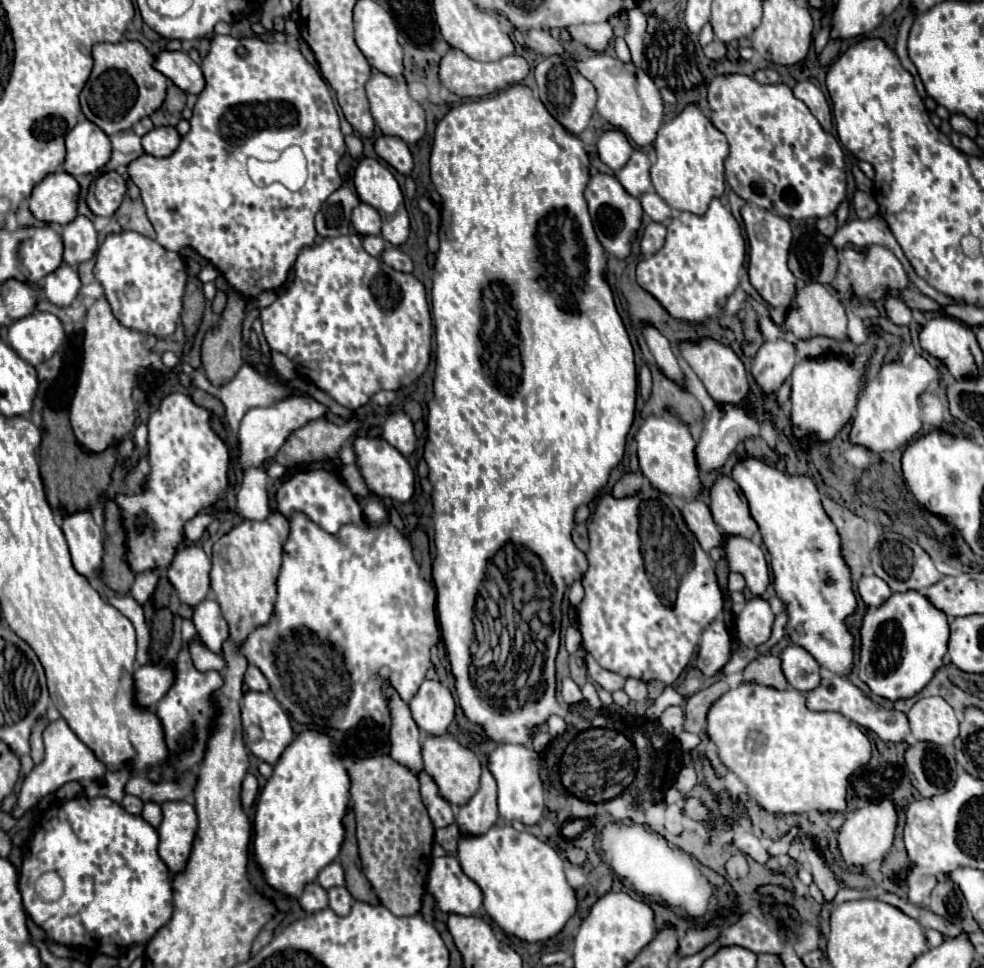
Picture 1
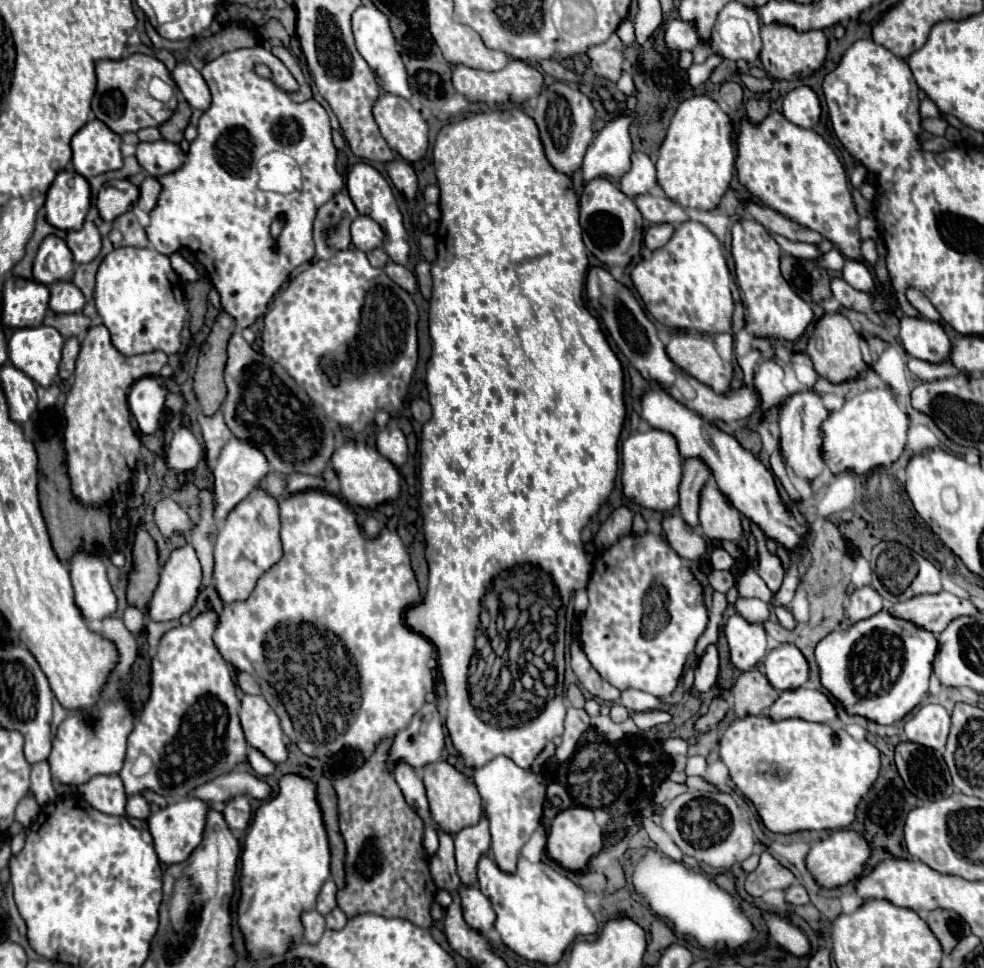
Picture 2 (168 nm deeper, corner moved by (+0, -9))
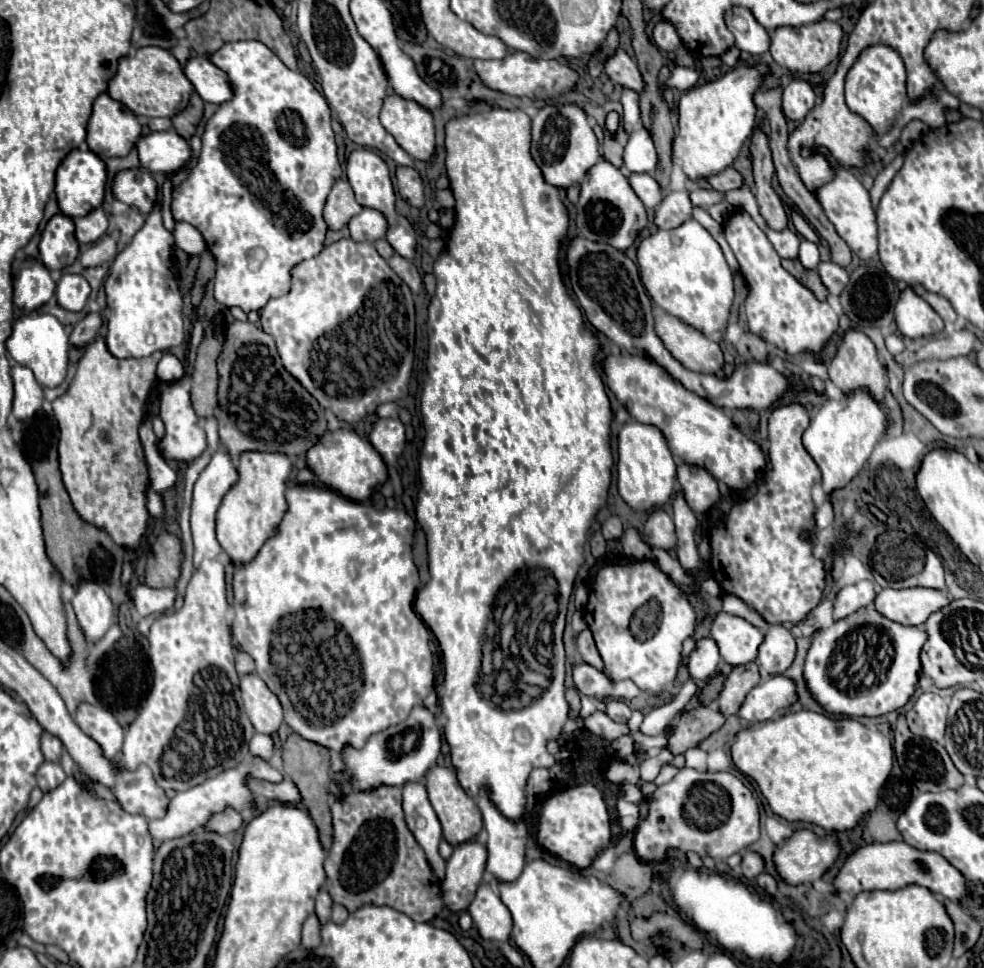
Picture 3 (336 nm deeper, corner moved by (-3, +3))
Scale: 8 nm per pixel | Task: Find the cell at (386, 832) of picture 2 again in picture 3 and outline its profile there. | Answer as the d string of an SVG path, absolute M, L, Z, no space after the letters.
M399 787L349 793L331 805L331 815L333 845L325 857L325 889L333 903L343 905L349 913L367 903L387 905L423 923L441 913L441 881L433 875L425 851L405 825Z

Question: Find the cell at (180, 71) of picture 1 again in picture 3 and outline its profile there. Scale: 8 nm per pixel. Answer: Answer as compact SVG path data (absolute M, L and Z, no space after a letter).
M193 57L185 65L185 75L193 83L203 101L221 105L233 97L233 89L225 71L215 67L209 57Z

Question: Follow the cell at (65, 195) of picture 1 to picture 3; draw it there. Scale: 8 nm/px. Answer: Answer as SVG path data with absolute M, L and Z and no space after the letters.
M83 147L73 149L61 161L61 165L57 169L55 193L57 193L57 201L59 201L61 211L69 217L83 217L89 211L101 207L103 197L105 197L105 183L107 183L107 165L105 165L105 161L89 149L83 149Z

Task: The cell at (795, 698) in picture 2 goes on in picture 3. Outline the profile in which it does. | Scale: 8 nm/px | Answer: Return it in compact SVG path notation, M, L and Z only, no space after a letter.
M783 675L753 687L741 703L737 717L745 723L761 723L775 717L783 707L795 703L795 683Z

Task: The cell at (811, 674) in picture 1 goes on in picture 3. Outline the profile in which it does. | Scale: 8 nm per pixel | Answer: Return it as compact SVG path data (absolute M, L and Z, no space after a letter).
M771 625L759 645L757 659L769 675L783 673L795 659L795 637L783 625Z

